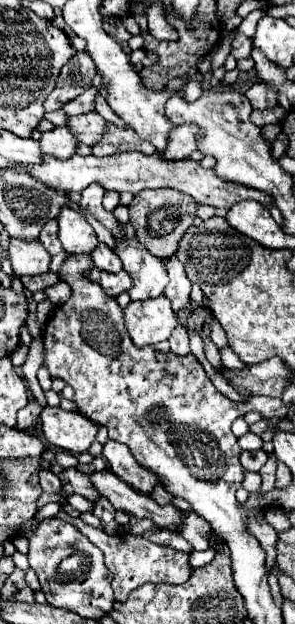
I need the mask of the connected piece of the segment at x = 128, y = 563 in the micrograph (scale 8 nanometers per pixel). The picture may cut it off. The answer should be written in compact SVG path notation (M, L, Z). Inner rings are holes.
M58 511L56 519L62 519L66 523L72 523L76 529L80 529L82 535L86 535L90 539L90 543L94 543L102 553L104 553L104 563L108 567L108 571L114 575L112 579L112 591L114 591L114 601L124 603L128 599L128 593L142 587L144 583L164 583L164 585L182 585L190 579L192 569L188 565L188 555L182 551L176 551L172 547L166 545L158 545L152 543L144 537L138 535L106 535L102 529L96 529L92 525L86 525L82 519L70 517L66 511Z

